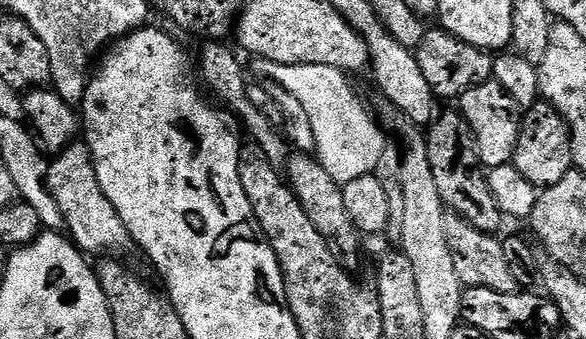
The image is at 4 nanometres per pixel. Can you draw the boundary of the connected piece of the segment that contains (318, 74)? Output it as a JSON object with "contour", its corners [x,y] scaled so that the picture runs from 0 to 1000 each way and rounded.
{"contour":[[[442,177],[439,189],[442,209],[461,227],[454,233],[480,251],[515,307],[529,354],[529,383],[536,389],[539,460],[551,487],[567,493],[578,546],[592,546],[601,540],[601,528],[637,513],[650,451],[662,431],[660,395],[648,378],[643,354],[638,360],[631,348],[630,327],[618,313],[609,268],[597,254],[597,239],[590,230],[596,224],[585,206],[544,192],[473,192],[449,177]]]}

